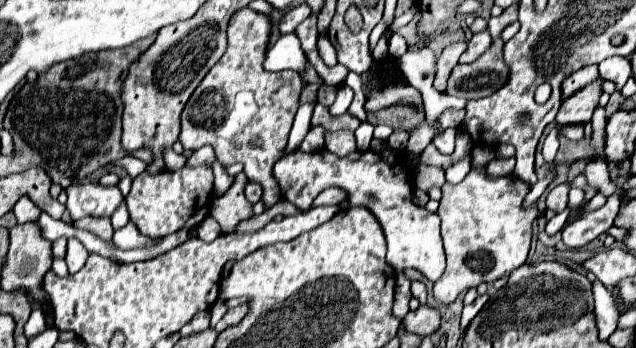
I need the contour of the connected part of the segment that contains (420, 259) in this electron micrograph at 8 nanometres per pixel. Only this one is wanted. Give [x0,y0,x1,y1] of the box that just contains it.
[274,150,446,282]

